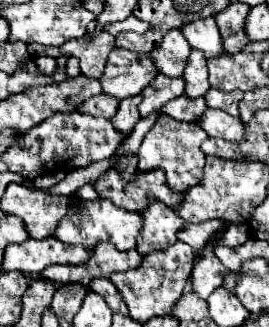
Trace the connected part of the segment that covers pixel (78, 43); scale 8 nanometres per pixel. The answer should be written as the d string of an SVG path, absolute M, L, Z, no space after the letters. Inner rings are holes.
M99 32L93 38L79 38L73 42L65 42L65 46L59 48L43 48L43 54L47 56L75 56L79 58L79 66L81 66L81 74L89 76L89 78L99 78L101 70L105 68L105 58L109 56L109 52L115 48L115 38L109 32Z

